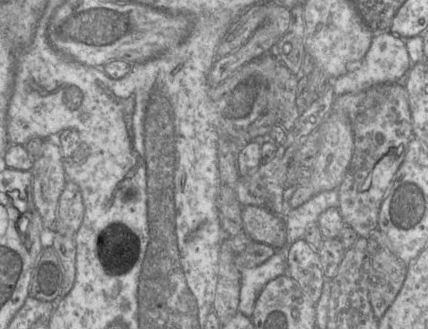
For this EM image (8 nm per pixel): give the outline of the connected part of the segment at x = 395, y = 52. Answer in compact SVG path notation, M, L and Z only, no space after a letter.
M390 31L375 33L366 55L359 61L359 66L333 80L334 94L339 96L358 93L374 85L403 82L411 66L412 62L404 39Z

